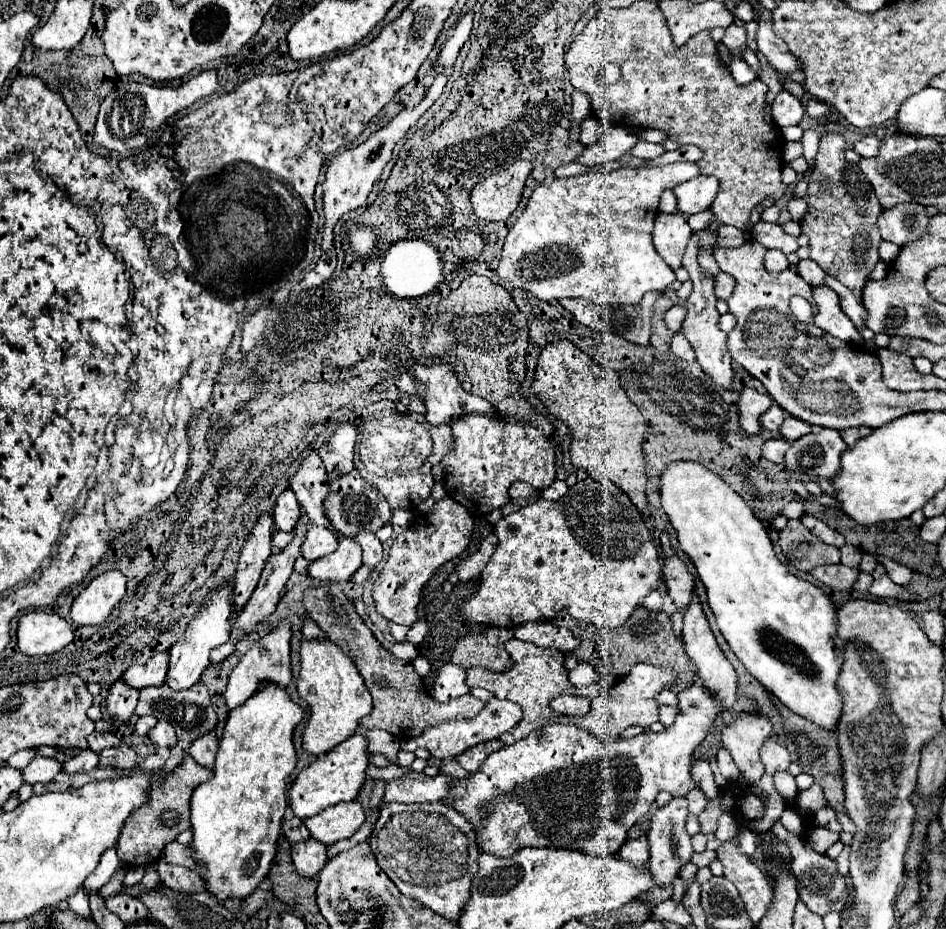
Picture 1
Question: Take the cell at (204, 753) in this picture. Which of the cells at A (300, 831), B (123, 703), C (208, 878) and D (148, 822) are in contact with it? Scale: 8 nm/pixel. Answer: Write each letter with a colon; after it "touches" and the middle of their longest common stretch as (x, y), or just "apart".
A: apart
B: apart
C: touches (215, 754)
D: touches (198, 763)

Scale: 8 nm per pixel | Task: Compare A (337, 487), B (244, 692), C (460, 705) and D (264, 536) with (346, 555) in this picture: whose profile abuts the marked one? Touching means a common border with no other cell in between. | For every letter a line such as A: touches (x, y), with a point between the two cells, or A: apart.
A: touches (346, 536)
B: apart
C: touches (332, 581)
D: apart

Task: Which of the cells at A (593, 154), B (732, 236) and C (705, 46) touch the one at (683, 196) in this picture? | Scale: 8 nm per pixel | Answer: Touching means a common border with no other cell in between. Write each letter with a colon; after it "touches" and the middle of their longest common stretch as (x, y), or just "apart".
A: apart
B: apart
C: touches (718, 186)

